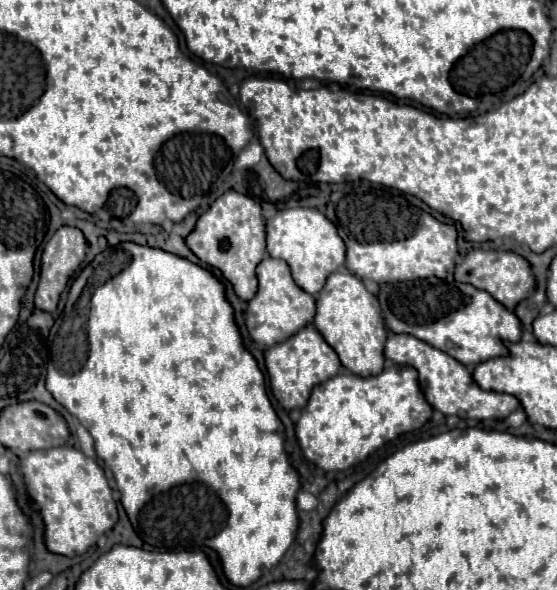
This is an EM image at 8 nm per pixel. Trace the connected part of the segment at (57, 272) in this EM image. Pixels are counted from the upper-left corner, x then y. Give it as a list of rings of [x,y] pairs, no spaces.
[[[62,226],[60,230],[56,230],[56,234],[46,242],[44,252],[42,252],[40,282],[38,282],[38,290],[36,290],[36,296],[34,296],[36,308],[40,308],[44,312],[54,312],[56,310],[60,294],[68,284],[68,278],[76,272],[76,268],[80,266],[84,256],[86,256],[86,240],[84,240],[84,234],[78,228]]]

